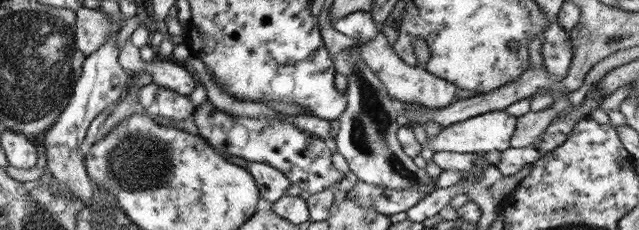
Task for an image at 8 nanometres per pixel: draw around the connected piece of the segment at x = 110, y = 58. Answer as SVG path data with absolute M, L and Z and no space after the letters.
M114 31L105 39L105 43L85 57L80 76L75 82L67 105L55 119L55 123L45 129L43 134L43 149L46 149L45 167L55 181L63 183L63 186L67 186L67 189L71 190L71 194L75 195L77 200L83 202L84 213L89 211L91 194L94 191L94 187L85 173L83 163L86 147L82 141L85 137L85 130L89 127L91 120L97 117L105 107L120 101L127 86L130 85L130 74L117 63L117 55L119 55L119 50L115 45L117 34L118 31Z

